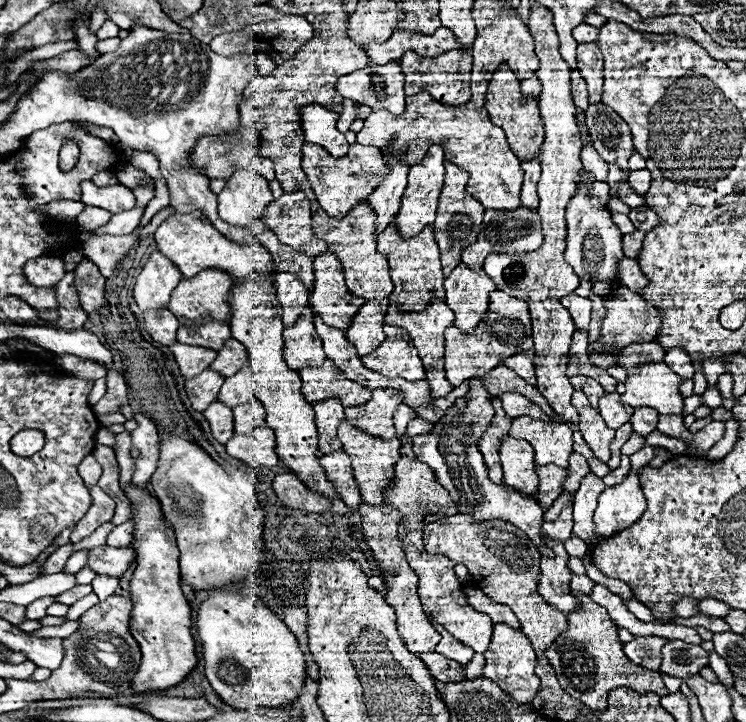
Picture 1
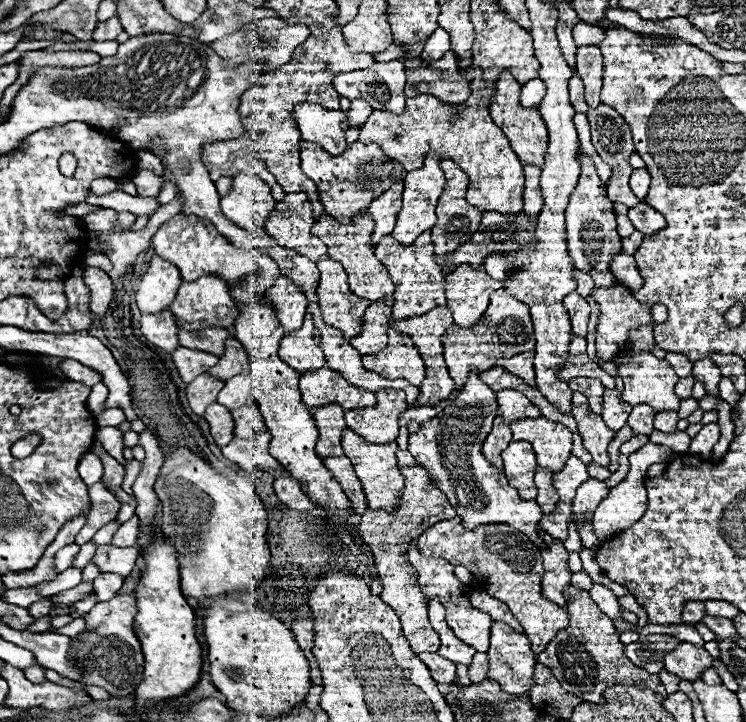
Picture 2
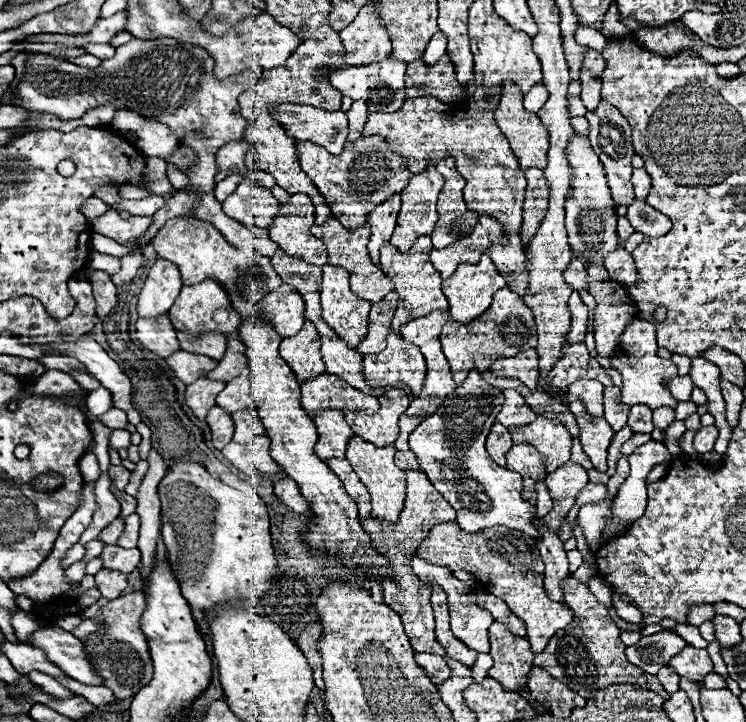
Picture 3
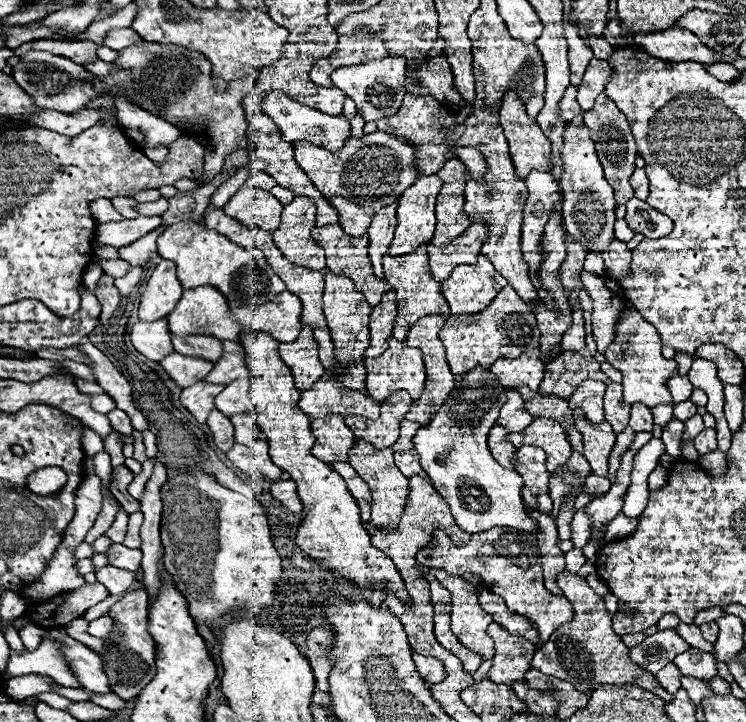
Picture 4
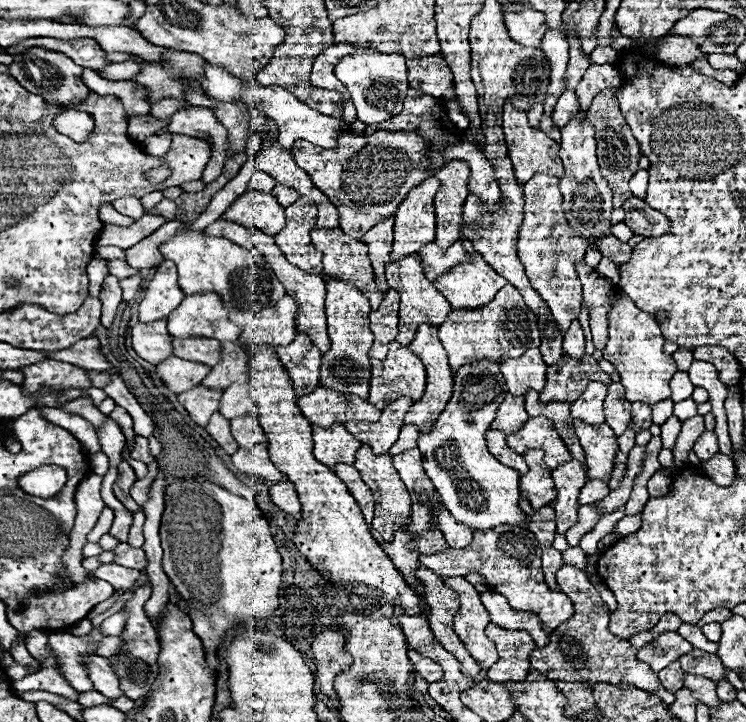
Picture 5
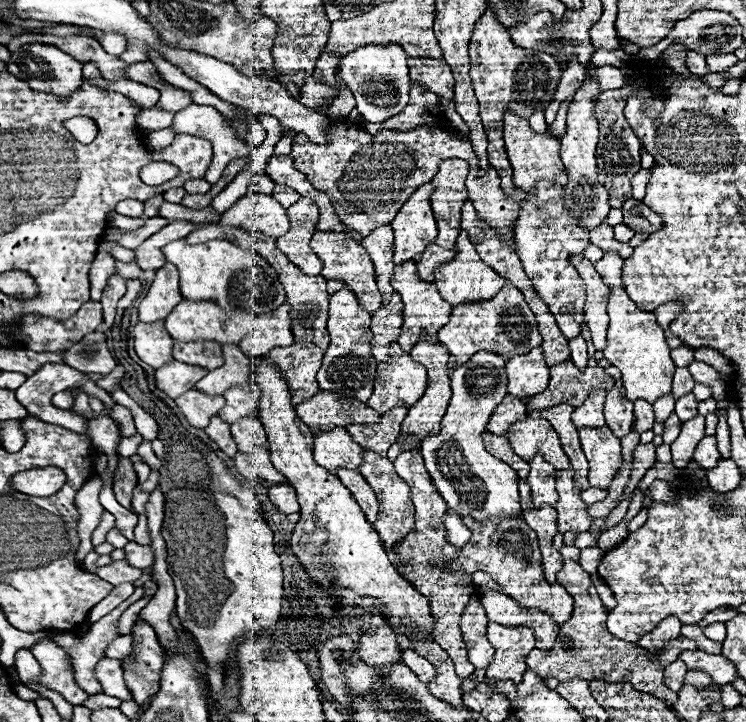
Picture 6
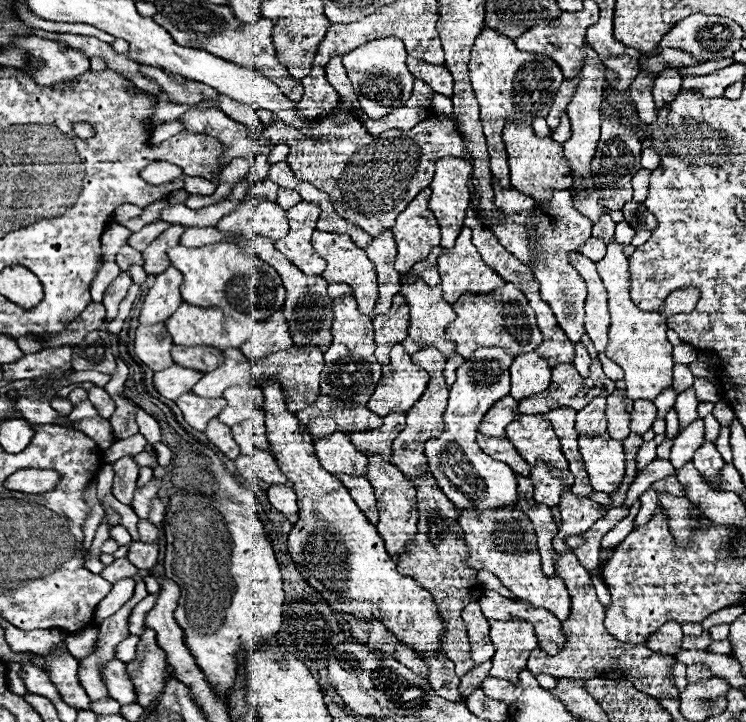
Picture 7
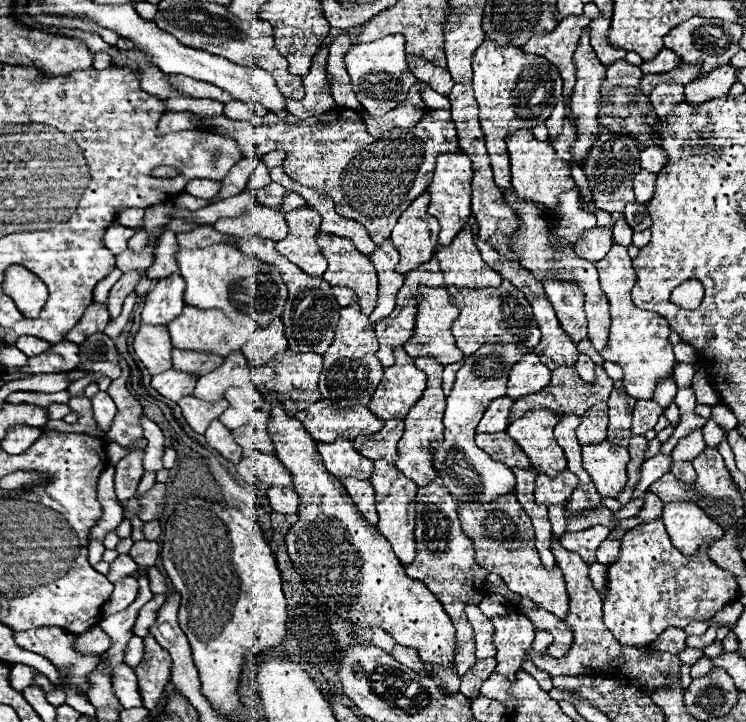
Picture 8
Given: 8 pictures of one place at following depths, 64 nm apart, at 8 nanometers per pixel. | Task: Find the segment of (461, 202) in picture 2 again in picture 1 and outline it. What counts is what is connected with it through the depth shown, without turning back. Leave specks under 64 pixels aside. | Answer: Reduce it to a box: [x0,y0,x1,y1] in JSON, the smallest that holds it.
[434,162,484,276]

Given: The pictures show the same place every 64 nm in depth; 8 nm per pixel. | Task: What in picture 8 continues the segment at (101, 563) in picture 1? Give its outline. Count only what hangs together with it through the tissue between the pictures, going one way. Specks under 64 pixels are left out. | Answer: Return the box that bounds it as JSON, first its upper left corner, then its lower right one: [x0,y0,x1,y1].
[130,540,160,568]

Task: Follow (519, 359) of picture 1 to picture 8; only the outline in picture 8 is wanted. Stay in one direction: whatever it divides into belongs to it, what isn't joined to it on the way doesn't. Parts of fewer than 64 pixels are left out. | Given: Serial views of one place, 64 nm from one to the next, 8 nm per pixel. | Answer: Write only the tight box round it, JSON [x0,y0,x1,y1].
[506,352,550,400]

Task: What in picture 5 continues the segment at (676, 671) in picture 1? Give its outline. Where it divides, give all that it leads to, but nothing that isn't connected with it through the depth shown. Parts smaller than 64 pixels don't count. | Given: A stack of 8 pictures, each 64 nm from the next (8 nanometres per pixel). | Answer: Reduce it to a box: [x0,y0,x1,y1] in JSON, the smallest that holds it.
[680,648,726,682]

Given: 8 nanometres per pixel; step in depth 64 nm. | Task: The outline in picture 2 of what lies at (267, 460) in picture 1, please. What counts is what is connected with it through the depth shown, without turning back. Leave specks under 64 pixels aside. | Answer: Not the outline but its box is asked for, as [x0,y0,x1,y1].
[222,432,278,472]

